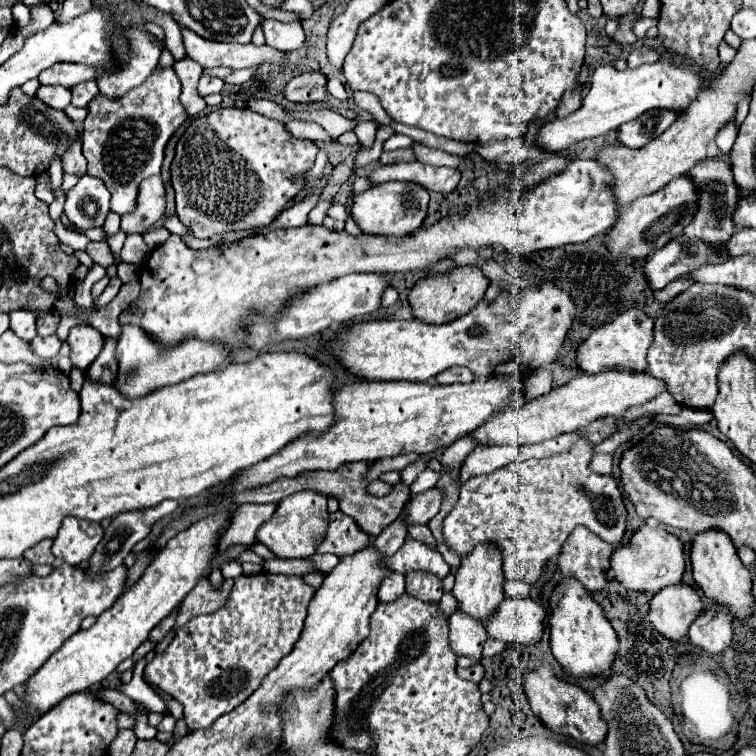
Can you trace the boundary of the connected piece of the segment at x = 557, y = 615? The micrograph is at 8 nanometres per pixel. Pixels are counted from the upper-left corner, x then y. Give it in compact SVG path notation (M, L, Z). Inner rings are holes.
M566 577L560 581L550 597L550 647L556 661L564 667L566 673L574 677L588 677L588 675L604 675L612 659L618 651L618 639L604 617L602 607L588 595L584 585L576 581L576 577Z

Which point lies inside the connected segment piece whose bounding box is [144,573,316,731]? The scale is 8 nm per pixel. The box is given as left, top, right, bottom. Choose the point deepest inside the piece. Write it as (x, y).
(216, 661)

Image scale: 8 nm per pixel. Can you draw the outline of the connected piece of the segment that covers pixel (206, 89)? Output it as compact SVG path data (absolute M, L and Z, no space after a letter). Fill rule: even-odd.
M202 75L200 85L198 85L198 91L200 91L200 95L204 97L204 95L210 95L210 93L220 93L222 85L224 85L222 79L212 77L212 75Z

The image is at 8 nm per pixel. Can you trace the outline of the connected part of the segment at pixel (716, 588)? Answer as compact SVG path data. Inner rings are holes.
M706 529L696 533L692 537L690 561L692 561L694 581L706 593L706 597L728 607L728 611L734 617L746 617L752 613L754 607L754 599L750 593L752 577L750 571L742 565L738 557L738 549L732 545L732 539L728 539L728 533L724 533L722 529Z

